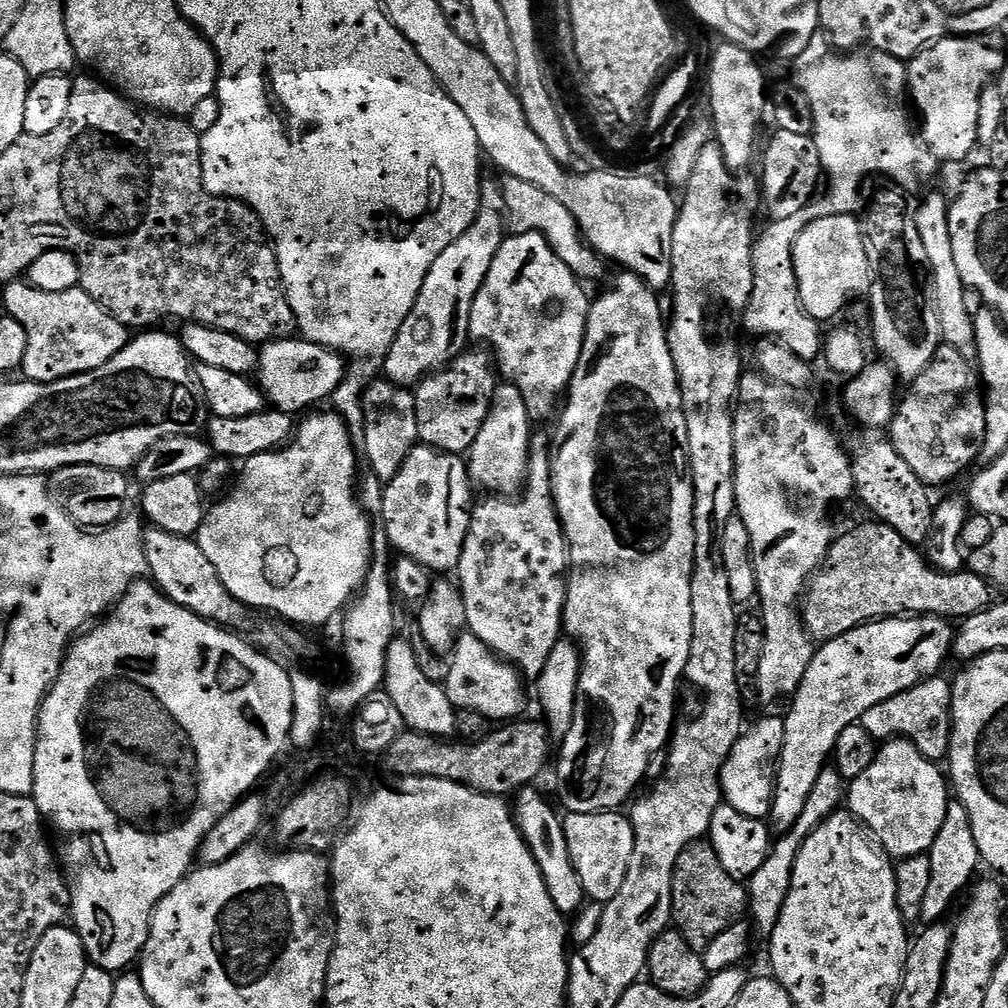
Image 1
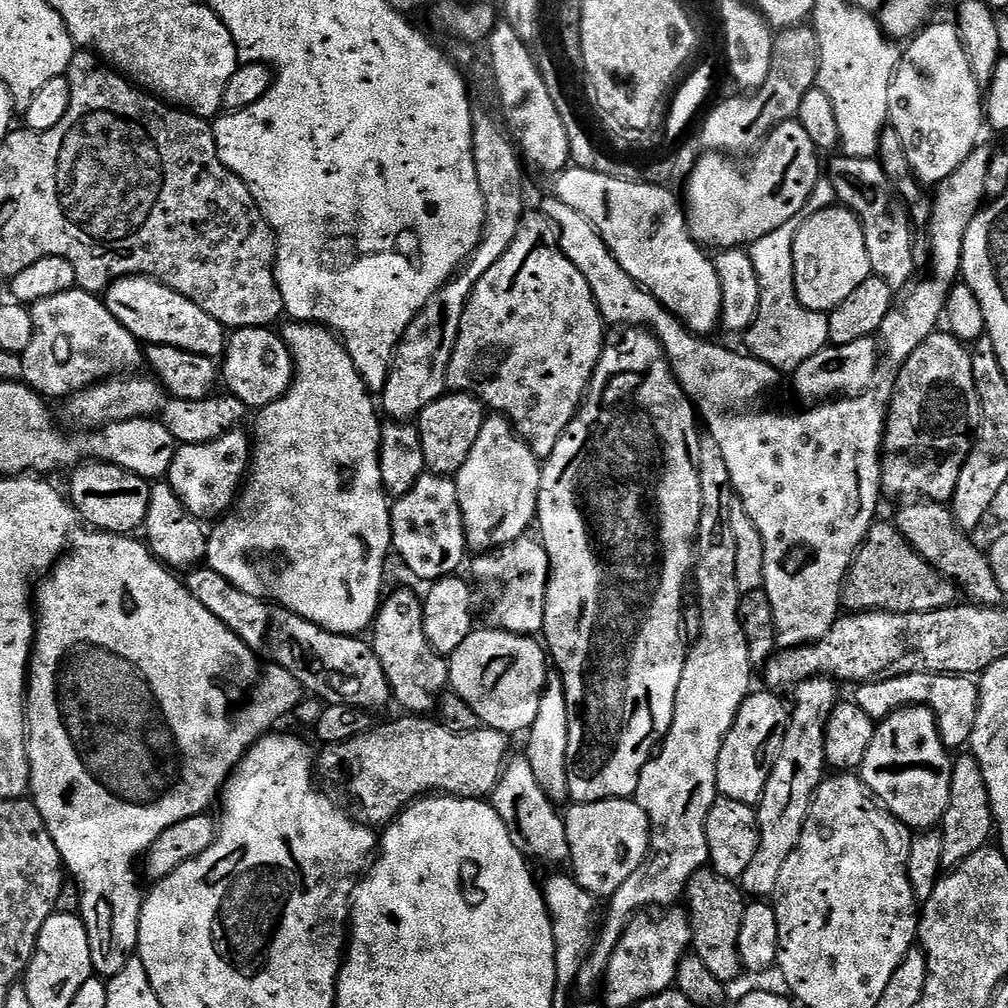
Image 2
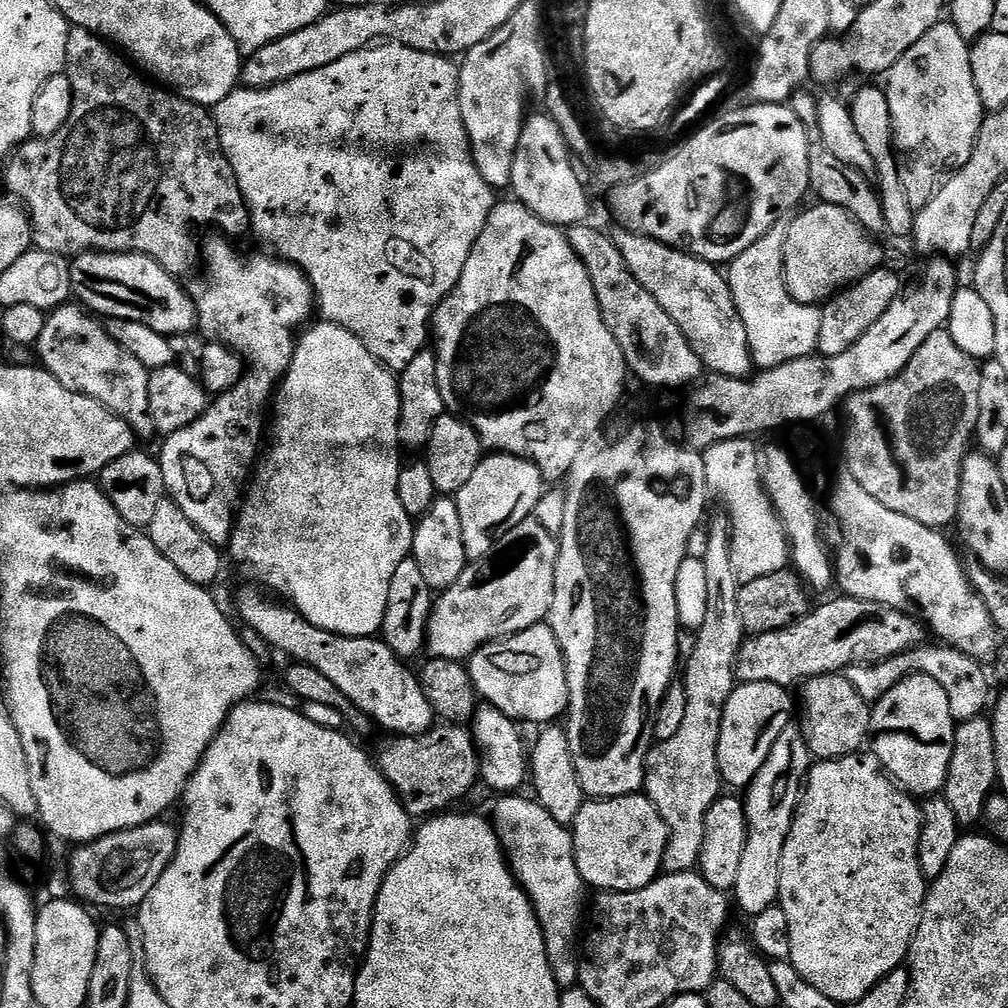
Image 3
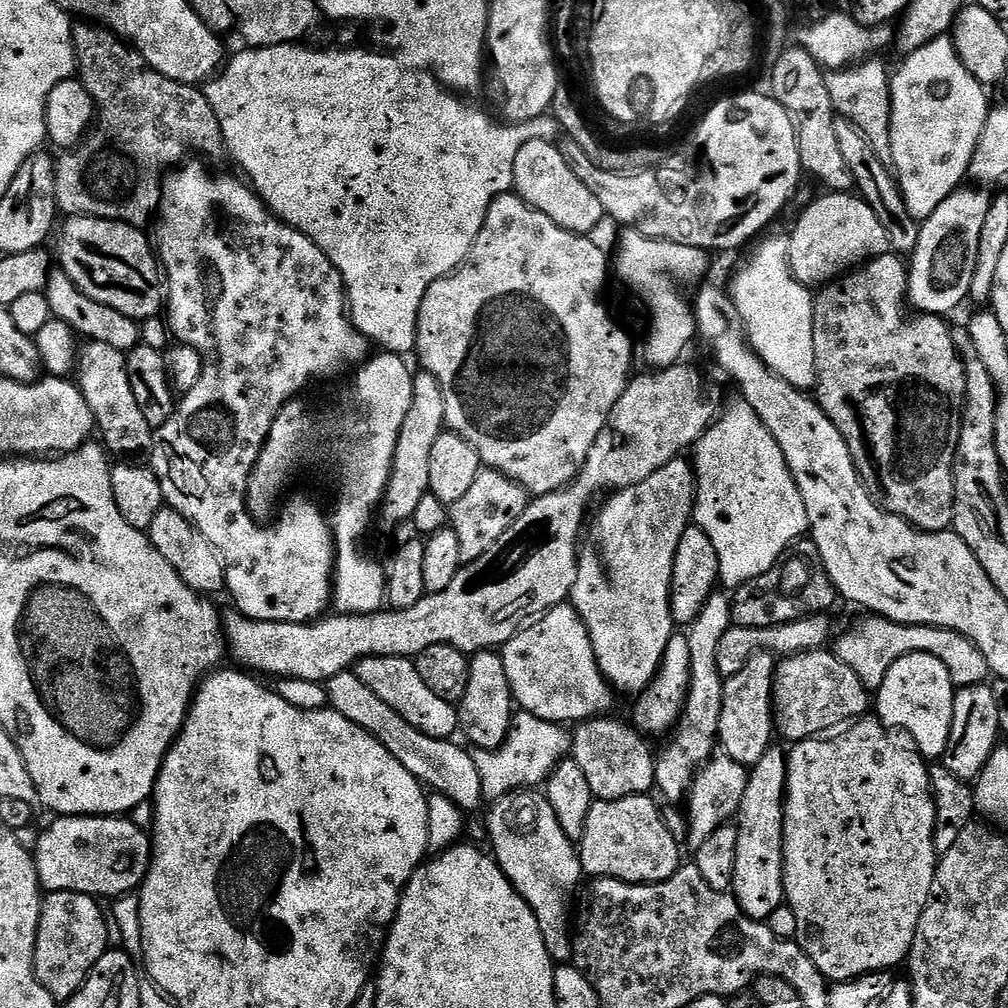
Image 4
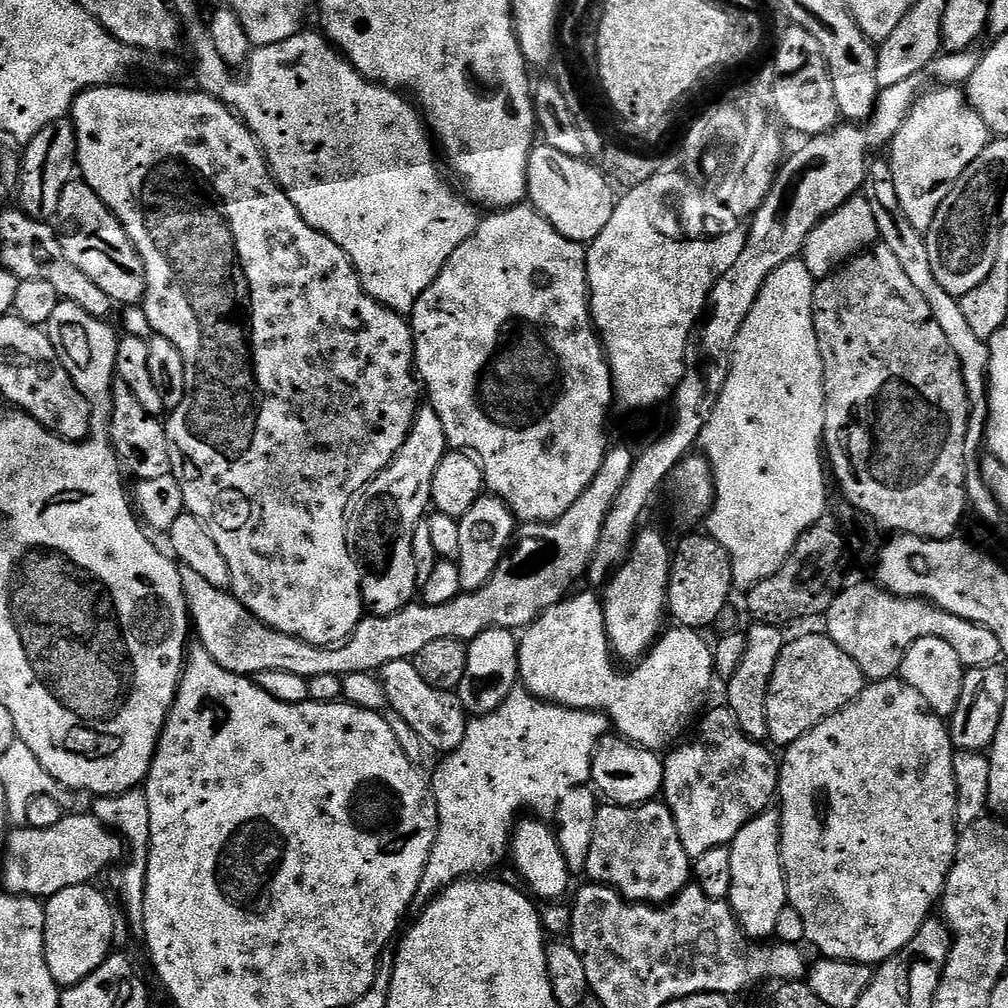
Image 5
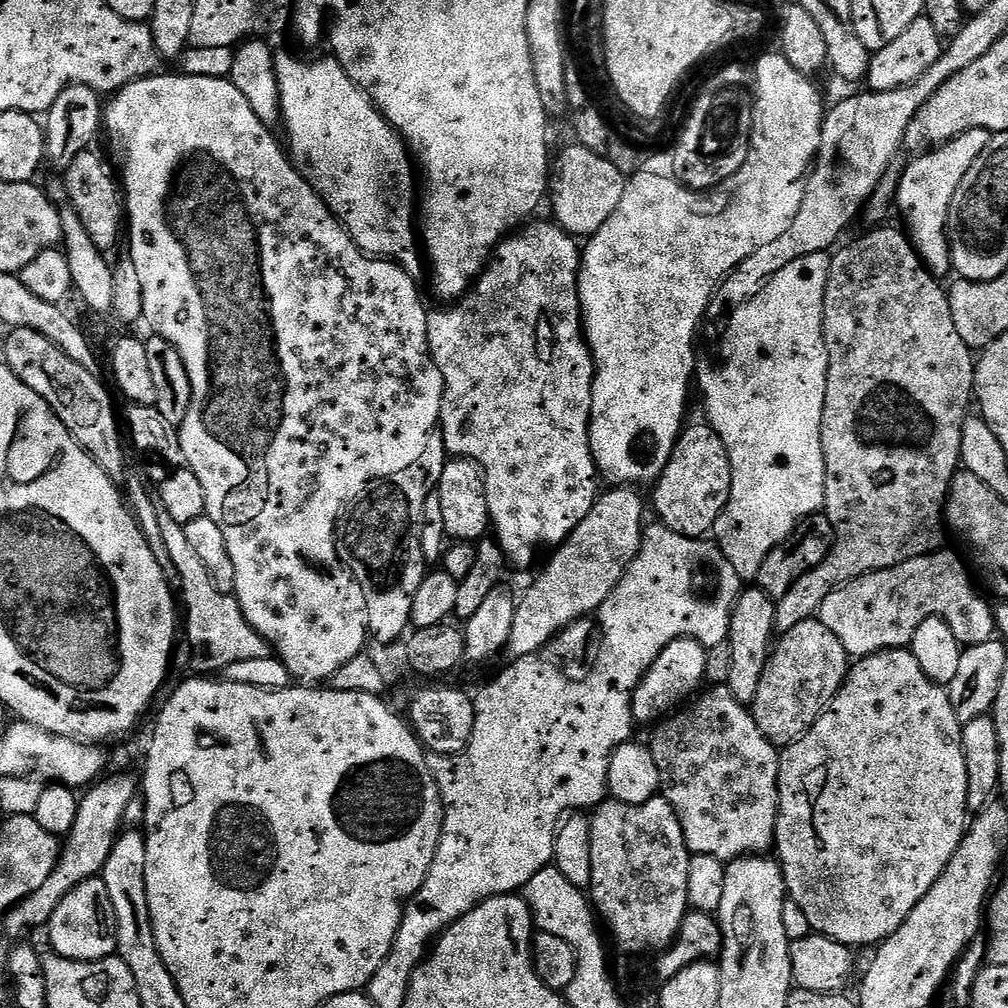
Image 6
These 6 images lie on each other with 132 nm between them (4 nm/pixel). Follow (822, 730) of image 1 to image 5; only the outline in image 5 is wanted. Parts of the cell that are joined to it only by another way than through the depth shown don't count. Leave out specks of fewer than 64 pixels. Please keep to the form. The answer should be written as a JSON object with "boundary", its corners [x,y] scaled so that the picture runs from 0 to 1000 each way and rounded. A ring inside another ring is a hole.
{"boundary":[[[763,804],[752,808],[736,823],[732,823],[730,830],[724,838],[726,850],[724,851],[724,887],[722,896],[726,902],[730,916],[737,923],[739,929],[747,935],[758,935],[769,930],[769,920],[772,916],[772,909],[778,901],[783,900],[782,880],[778,870],[778,856],[774,850],[774,807],[770,804]]]}

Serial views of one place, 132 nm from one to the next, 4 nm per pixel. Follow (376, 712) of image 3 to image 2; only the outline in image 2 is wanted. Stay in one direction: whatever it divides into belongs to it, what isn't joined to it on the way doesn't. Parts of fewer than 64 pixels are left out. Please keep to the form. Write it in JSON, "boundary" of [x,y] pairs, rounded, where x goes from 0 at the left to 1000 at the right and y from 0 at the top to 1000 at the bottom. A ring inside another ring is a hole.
{"boundary":[[[195,562],[186,568],[188,589],[216,613],[242,640],[263,656],[284,664],[303,688],[311,687],[325,698],[342,697],[350,702],[370,704],[390,697],[389,682],[364,634],[331,629],[312,617],[279,603],[269,595],[236,585],[211,563]]]}

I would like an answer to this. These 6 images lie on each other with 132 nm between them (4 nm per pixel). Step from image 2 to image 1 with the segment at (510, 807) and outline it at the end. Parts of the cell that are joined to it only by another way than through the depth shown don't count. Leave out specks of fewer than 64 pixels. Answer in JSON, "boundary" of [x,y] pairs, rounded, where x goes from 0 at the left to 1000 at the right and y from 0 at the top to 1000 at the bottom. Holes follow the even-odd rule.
{"boundary":[[[525,780],[511,787],[510,813],[528,850],[534,855],[546,893],[561,909],[567,909],[578,900],[581,890],[568,856],[565,855],[564,840],[562,838],[557,811],[555,809],[552,811],[551,804],[540,795],[539,788],[531,786],[532,784],[531,781]]]}

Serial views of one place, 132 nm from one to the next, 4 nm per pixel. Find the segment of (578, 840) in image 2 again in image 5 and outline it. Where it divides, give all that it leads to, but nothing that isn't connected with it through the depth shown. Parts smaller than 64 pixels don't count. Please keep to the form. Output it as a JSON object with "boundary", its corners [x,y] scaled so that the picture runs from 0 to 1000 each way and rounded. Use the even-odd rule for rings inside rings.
{"boundary":[[[644,796],[632,798],[630,802],[619,802],[616,798],[600,797],[592,801],[589,835],[585,835],[585,851],[581,851],[579,865],[586,876],[610,881],[615,888],[632,897],[658,899],[669,892],[685,876],[685,851],[681,843],[677,843],[677,831],[673,831],[673,819],[663,799]]]}

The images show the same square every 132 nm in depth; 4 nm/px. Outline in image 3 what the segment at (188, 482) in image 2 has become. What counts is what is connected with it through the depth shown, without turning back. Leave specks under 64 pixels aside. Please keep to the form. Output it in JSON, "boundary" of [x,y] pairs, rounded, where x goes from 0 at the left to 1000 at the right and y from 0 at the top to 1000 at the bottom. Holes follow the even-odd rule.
{"boundary":[[[222,236],[217,237],[203,237],[200,242],[200,258],[201,261],[206,261],[206,275],[203,276],[202,283],[192,290],[194,320],[197,328],[202,328],[213,340],[222,341],[235,349],[244,358],[245,368],[228,388],[217,390],[191,421],[166,434],[162,438],[163,445],[157,448],[157,455],[163,483],[169,495],[178,502],[181,510],[185,510],[185,514],[188,514],[188,518],[192,518],[192,522],[196,522],[196,526],[206,537],[222,542],[230,531],[230,521],[240,496],[244,473],[251,467],[259,447],[258,420],[261,417],[263,420],[264,417],[262,404],[265,401],[267,404],[272,386],[281,377],[292,355],[295,330],[307,320],[306,313],[312,310],[312,291],[309,280],[294,263],[270,252],[242,255],[240,251],[234,250],[230,243],[233,241]]]}

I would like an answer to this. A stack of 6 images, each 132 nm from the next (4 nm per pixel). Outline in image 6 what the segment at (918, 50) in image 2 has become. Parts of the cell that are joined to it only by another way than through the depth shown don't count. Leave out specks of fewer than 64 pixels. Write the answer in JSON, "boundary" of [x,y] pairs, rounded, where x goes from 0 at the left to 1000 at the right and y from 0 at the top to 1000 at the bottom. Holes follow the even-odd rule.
{"boundary":[[[977,127],[956,131],[945,139],[939,139],[938,143],[910,154],[909,160],[898,169],[897,175],[895,171],[892,176],[888,201],[891,206],[893,202],[897,209],[897,218],[901,221],[899,230],[905,239],[905,245],[917,259],[918,266],[926,272],[944,270],[944,243],[940,224],[944,197],[946,192],[950,192],[950,185],[954,185],[954,177],[958,177],[962,165],[966,165],[984,137],[985,132],[979,131]]]}

